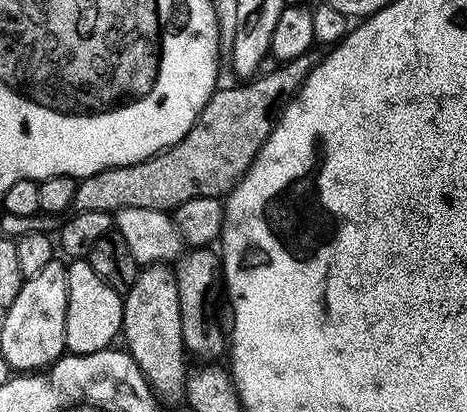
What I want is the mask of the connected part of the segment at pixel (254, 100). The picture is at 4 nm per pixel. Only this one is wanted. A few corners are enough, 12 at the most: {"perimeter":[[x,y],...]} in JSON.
{"perimeter":[[320,58],[215,90],[194,128],[78,180],[73,210],[225,196]]}

